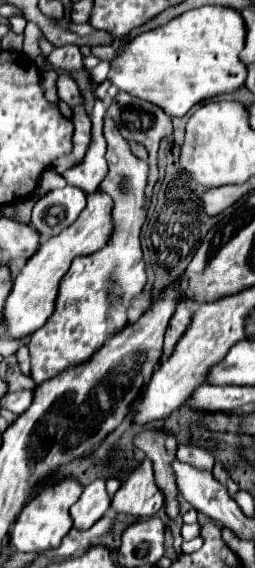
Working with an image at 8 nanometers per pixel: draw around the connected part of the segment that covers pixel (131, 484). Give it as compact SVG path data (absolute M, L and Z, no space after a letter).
M145 458L131 474L111 500L116 513L148 518L155 515L165 502L165 494L155 484L153 465Z

